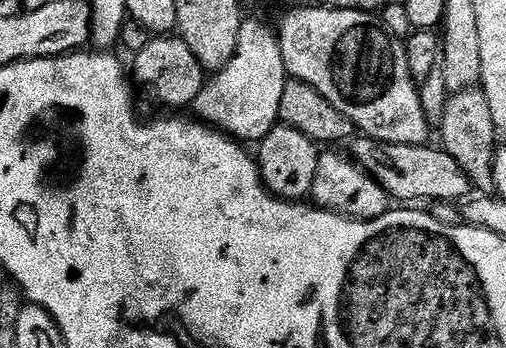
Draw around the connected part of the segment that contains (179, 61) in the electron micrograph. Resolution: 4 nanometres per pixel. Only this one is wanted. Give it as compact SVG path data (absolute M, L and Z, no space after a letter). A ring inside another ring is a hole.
M171 34L149 38L146 49L135 52L133 59L136 60L133 61L132 67L130 63L130 75L135 86L138 91L140 86L142 94L152 95L156 103L188 109L198 97L198 93L202 93L206 82L204 66L198 61L198 57L194 57L190 45L186 45L182 38L173 37Z

